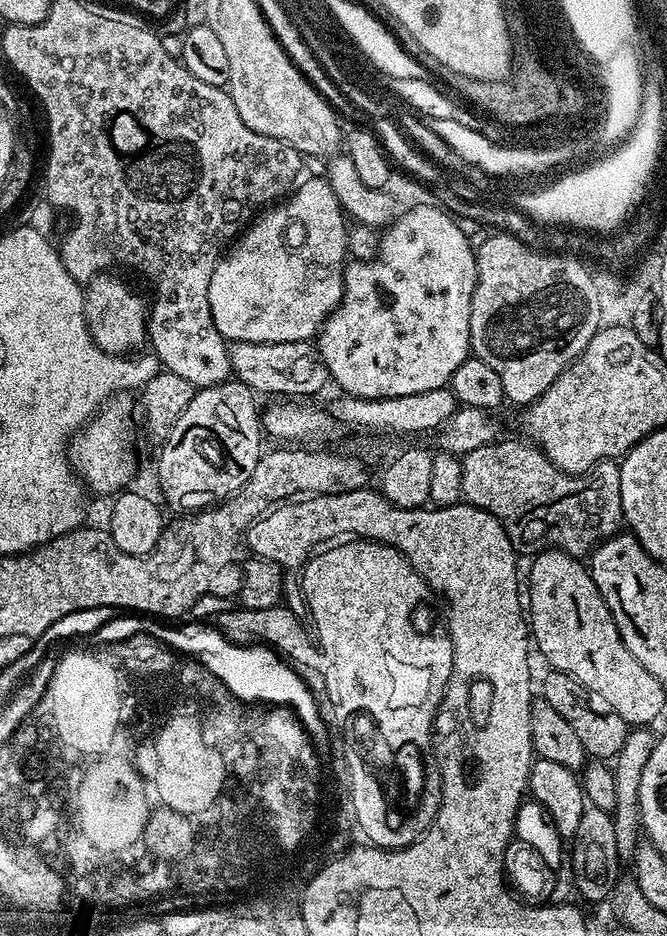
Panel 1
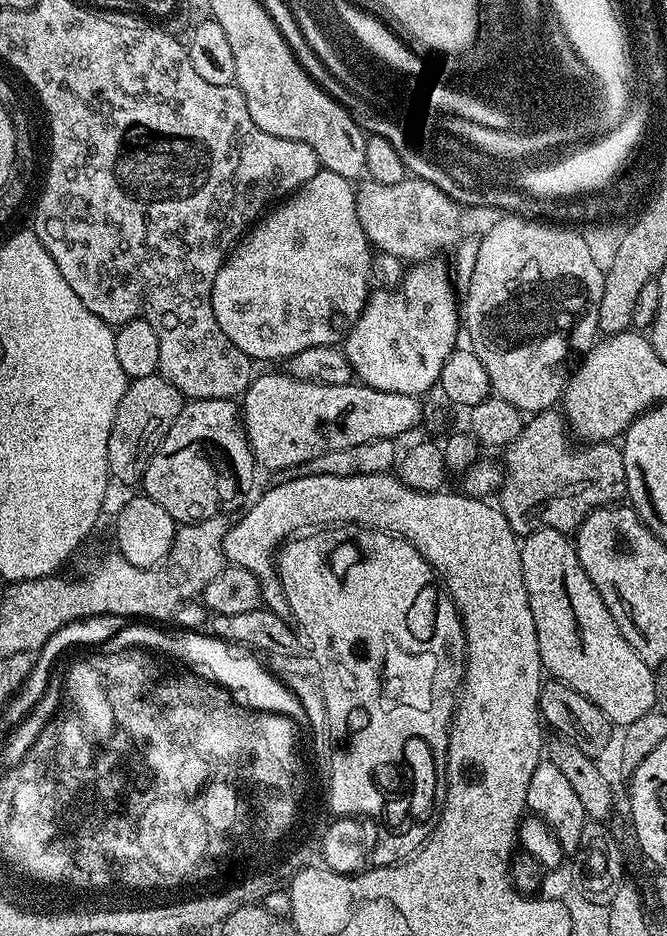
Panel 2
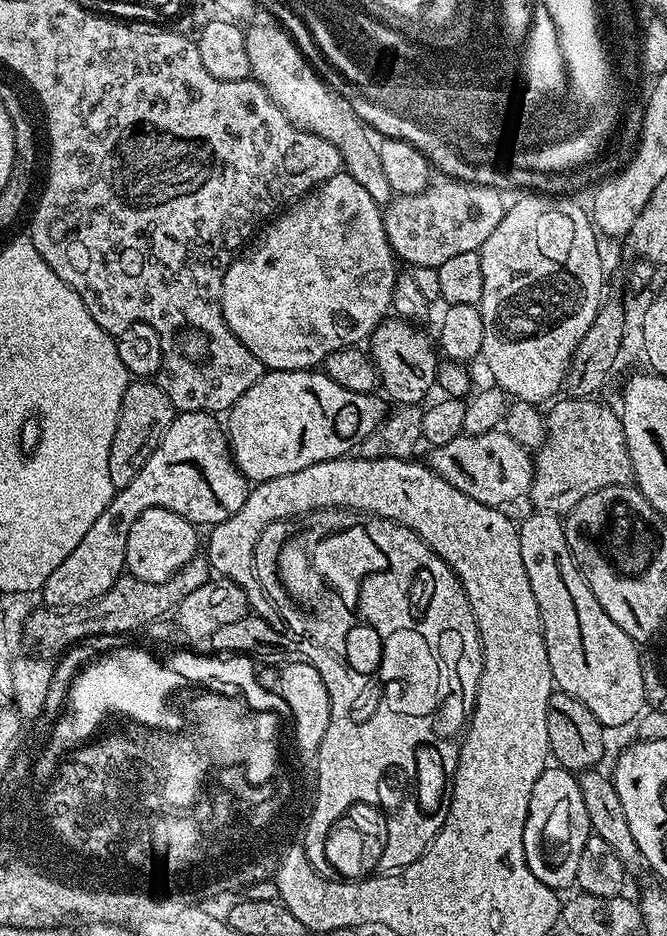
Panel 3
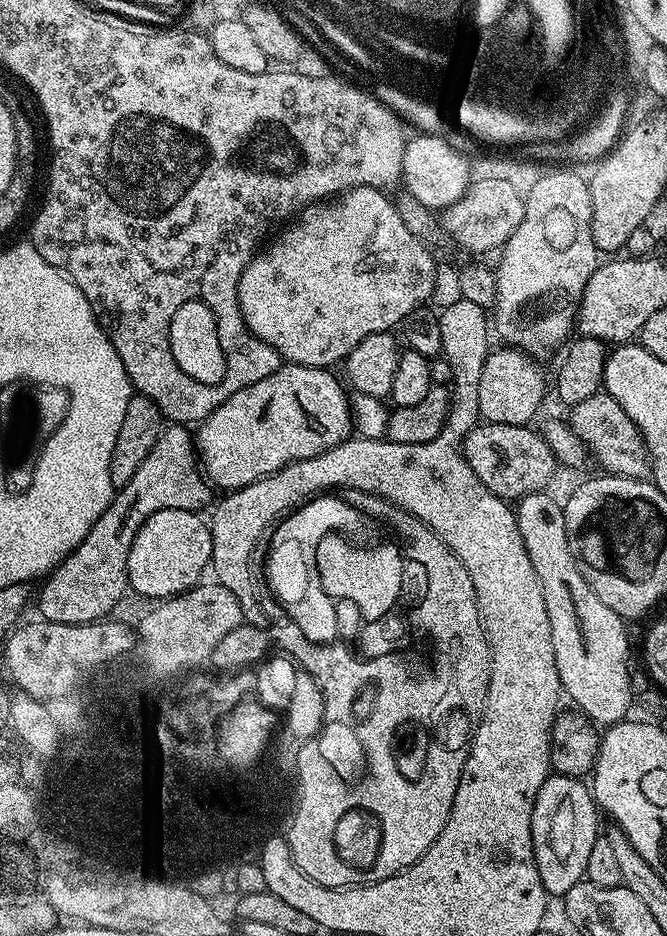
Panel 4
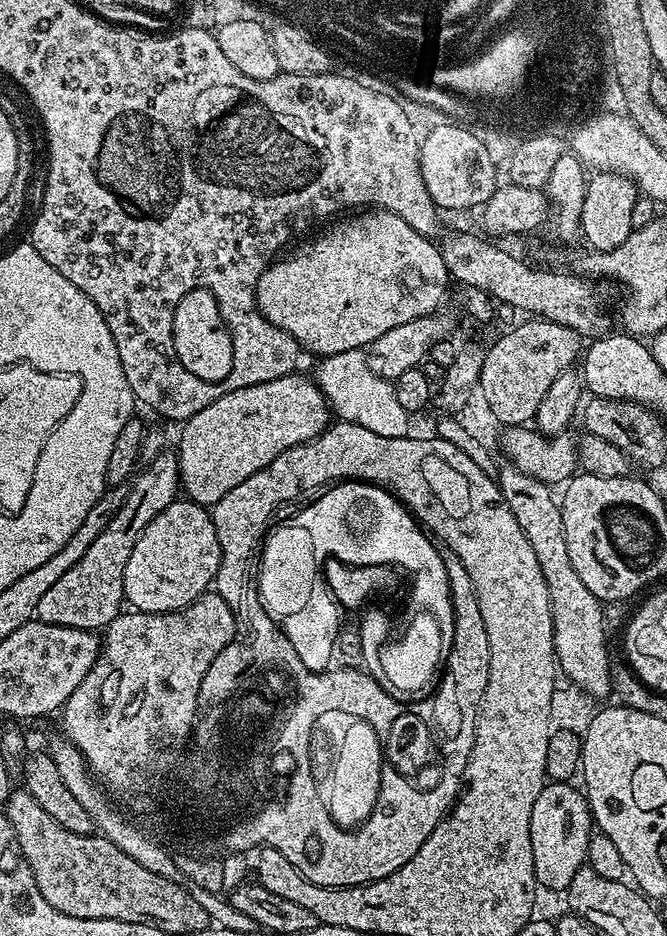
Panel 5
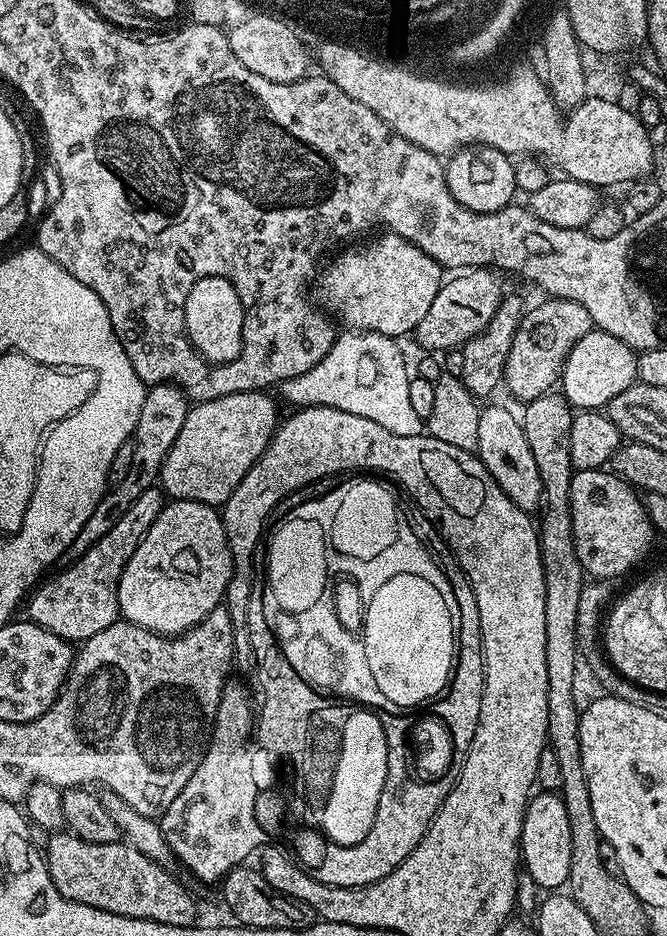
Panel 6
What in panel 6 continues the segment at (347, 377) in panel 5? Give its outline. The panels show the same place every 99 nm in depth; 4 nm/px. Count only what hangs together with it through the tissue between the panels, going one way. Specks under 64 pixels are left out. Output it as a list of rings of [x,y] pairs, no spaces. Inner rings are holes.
[[[341,331],[318,366],[310,366],[298,378],[283,380],[278,386],[279,399],[296,404],[292,406],[297,409],[330,406],[346,414],[359,414],[361,418],[370,418],[370,422],[378,422],[390,434],[425,435],[426,422],[418,418],[410,403],[410,364],[408,368],[396,344],[399,343],[393,337],[377,332]]]

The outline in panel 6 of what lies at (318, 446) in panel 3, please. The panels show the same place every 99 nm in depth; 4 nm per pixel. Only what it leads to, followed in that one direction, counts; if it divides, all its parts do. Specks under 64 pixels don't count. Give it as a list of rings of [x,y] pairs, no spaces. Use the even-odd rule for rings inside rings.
[[[261,390],[226,394],[222,398],[193,403],[186,414],[186,422],[182,422],[182,430],[178,430],[178,438],[174,438],[174,446],[170,446],[170,454],[166,454],[160,467],[158,484],[165,497],[172,500],[193,500],[213,506],[222,506],[227,502],[250,466],[258,462],[260,455],[272,443],[272,435],[275,434],[278,423],[277,401],[272,401],[268,395],[267,391]]]

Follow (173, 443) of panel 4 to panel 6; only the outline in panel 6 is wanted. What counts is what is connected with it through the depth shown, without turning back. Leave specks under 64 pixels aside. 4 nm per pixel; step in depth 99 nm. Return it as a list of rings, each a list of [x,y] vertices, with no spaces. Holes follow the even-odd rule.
[[[153,486],[145,490],[138,502],[134,502],[130,510],[126,510],[126,514],[118,518],[118,522],[114,522],[114,527],[110,529],[110,534],[106,534],[106,538],[94,542],[94,546],[90,546],[86,554],[75,557],[65,572],[60,572],[57,576],[49,575],[27,597],[27,619],[69,642],[89,640],[94,634],[98,634],[98,630],[106,630],[106,626],[115,624],[120,616],[116,595],[124,564],[130,562],[130,554],[134,554],[138,542],[146,534],[146,530],[150,530],[154,518],[158,518],[165,503],[166,497],[159,487]]]

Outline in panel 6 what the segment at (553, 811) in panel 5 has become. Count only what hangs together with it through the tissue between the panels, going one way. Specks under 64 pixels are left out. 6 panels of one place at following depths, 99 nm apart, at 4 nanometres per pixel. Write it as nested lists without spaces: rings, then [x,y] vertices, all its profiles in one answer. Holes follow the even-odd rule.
[[[540,790],[529,799],[520,835],[520,859],[523,871],[530,874],[538,889],[560,890],[567,885],[570,874],[570,822],[566,819],[564,800],[557,793]]]

